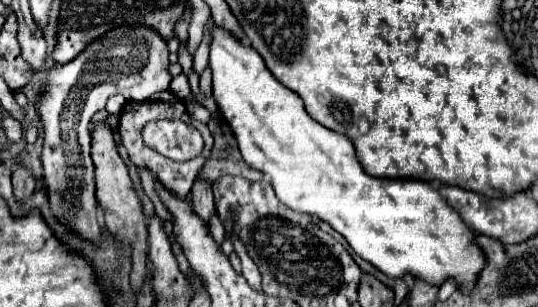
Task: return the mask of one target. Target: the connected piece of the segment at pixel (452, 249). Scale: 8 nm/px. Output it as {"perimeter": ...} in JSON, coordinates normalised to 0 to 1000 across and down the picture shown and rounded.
{"perimeter":[[[405,81],[390,88],[390,114],[387,212],[394,225],[394,316],[413,381],[424,407],[431,407],[454,524],[498,577],[513,642],[528,668],[613,726],[673,844],[688,850],[721,902],[766,889],[803,928],[818,928],[833,902],[844,902],[851,941],[877,941],[885,889],[900,870],[900,831],[885,811],[885,798],[877,798],[881,752],[862,733],[855,700],[818,642],[803,596],[684,570],[662,524],[654,459],[591,394],[580,394],[580,381],[565,362],[558,309],[543,303],[506,251],[476,160],[454,147],[442,121]]]}

